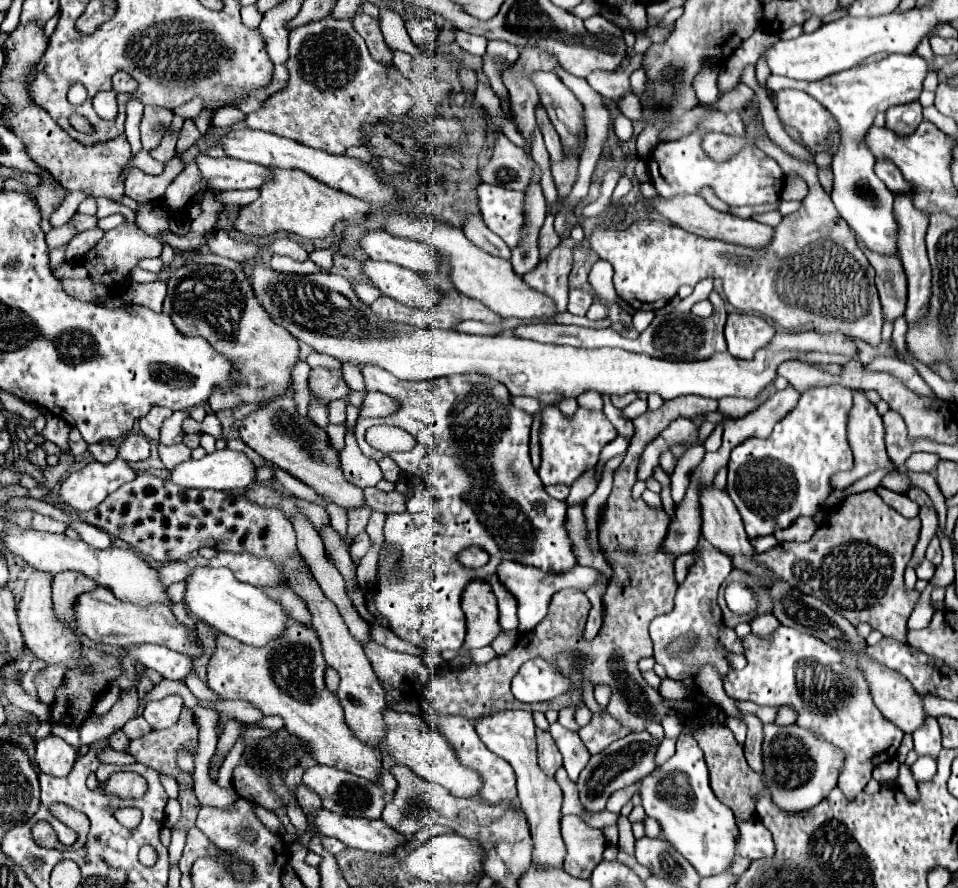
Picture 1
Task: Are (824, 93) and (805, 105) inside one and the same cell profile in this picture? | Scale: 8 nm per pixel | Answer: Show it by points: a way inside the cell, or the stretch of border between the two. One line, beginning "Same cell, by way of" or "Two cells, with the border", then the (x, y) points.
Two cells, with the border (782, 89), (790, 87), (803, 90), (812, 98), (818, 100), (836, 118), (841, 130), (841, 142), (837, 149), (837, 154), (833, 157)

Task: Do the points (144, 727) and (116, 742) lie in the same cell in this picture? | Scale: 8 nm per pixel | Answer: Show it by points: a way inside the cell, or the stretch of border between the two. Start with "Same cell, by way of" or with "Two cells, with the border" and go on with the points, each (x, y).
Two cells, with the border (122, 729), (122, 732), (124, 732), (124, 734), (126, 734), (126, 736), (130, 740)

